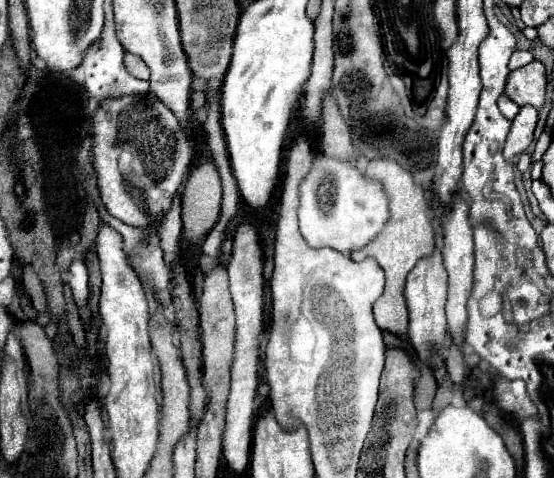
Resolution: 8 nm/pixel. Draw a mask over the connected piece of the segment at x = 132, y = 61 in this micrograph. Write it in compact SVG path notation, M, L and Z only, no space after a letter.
M124 53L124 61L126 61L126 69L138 77L138 79L148 79L150 77L150 69L146 67L146 63L142 59L138 59L136 55L130 55L130 53Z

